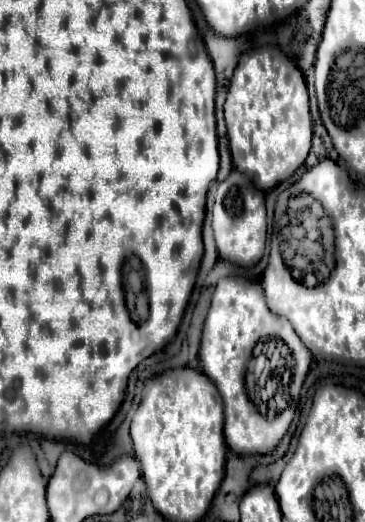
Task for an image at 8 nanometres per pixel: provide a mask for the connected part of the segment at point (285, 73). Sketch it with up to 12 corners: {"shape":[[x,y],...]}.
{"shape":[[277,45],[241,53],[225,101],[257,189],[303,165],[307,85]]}

